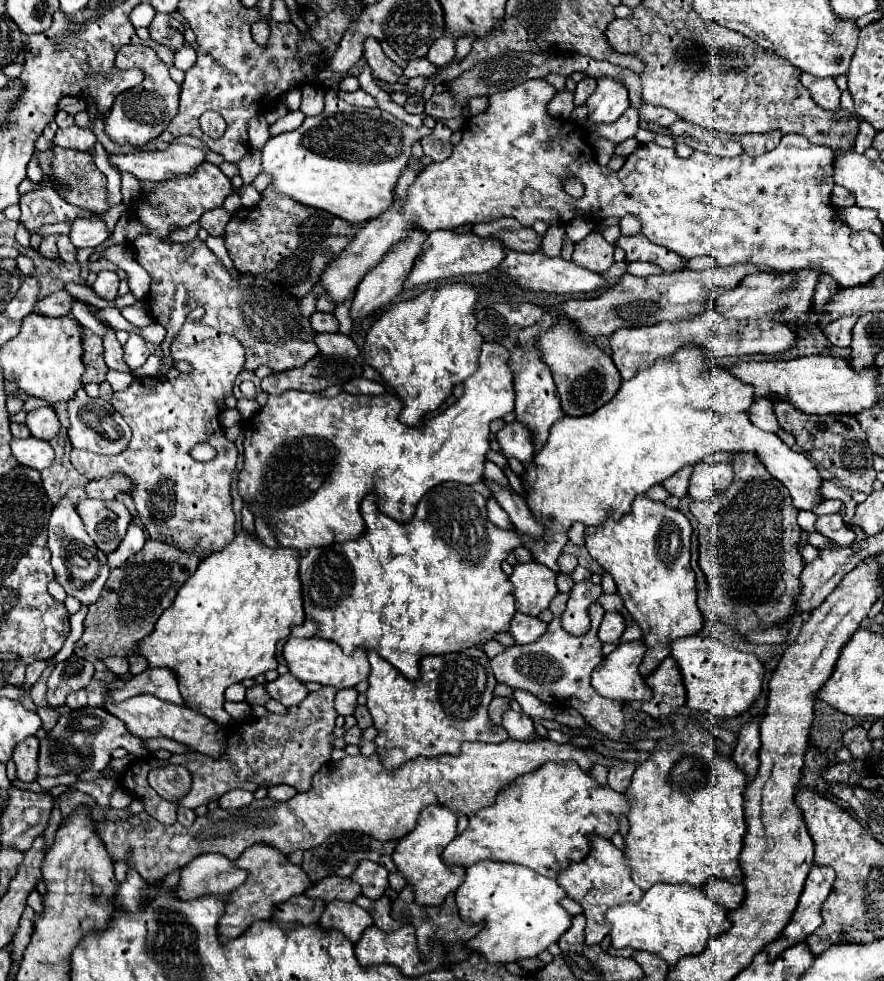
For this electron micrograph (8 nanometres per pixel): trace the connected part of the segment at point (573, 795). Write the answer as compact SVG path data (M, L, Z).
M547 762L505 786L495 804L469 816L467 830L445 848L445 862L465 868L477 860L515 862L556 878L559 868L569 866L569 858L585 858L589 854L591 834L611 838L611 816L615 836L619 818L627 816L629 810L629 794L601 786L575 762Z

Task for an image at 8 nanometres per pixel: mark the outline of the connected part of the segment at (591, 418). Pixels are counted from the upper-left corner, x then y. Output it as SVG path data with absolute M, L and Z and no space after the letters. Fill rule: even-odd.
M687 344L673 356L657 360L647 370L637 372L631 380L625 380L613 400L601 406L601 410L595 410L585 418L561 418L561 422L553 424L545 448L533 458L533 466L527 466L527 474L523 478L529 494L529 508L533 508L533 516L545 526L545 538L541 540L523 536L525 548L533 552L539 564L559 572L557 558L567 544L567 528L573 522L597 526L609 514L615 518L625 516L631 512L631 502L637 494L665 482L685 464L697 464L707 454L721 450L755 454L767 472L791 492L793 506L797 506L797 510L813 510L813 506L823 498L819 494L821 474L803 452L795 452L777 434L765 432L749 420L749 408L753 402L753 386L737 380L725 368L713 368L701 346Z

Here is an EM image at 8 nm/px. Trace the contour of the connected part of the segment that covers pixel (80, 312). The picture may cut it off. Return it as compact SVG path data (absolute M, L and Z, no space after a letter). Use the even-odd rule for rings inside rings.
M77 301L73 304L71 314L82 326L87 327L97 335L102 337L106 333L104 324L94 318L82 302Z

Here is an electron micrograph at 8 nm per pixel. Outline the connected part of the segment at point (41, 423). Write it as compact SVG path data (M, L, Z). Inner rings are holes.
M43 406L27 414L25 426L31 430L31 436L39 440L51 440L59 430L59 420L51 406Z

